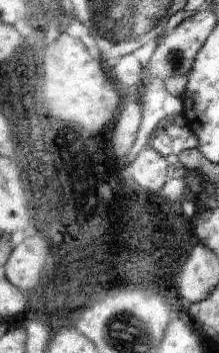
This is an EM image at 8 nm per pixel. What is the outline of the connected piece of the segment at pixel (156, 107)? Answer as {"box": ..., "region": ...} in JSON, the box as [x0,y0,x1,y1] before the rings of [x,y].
{"box":[128,76,184,164],"region":[[[158,76],[152,78],[152,84],[148,86],[148,92],[144,96],[144,124],[140,130],[140,136],[136,141],[136,146],[132,148],[128,164],[131,164],[142,154],[142,150],[146,150],[152,142],[152,136],[156,132],[156,128],[166,120],[166,116],[170,116],[172,112],[182,112],[184,110],[184,102],[182,98],[176,98],[168,88],[166,82]]]}

